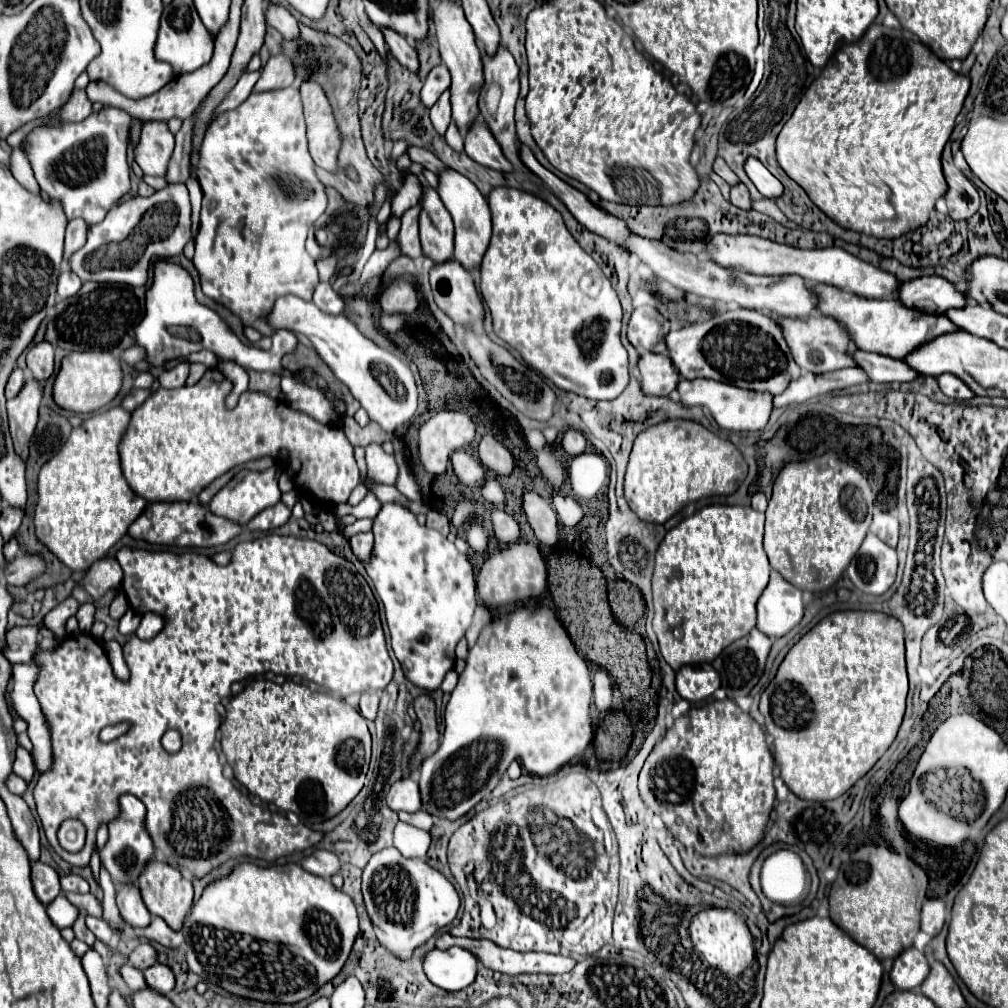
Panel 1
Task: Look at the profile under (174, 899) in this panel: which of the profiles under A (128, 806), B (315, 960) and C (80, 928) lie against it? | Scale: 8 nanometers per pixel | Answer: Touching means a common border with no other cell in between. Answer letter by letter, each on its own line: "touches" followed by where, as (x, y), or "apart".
A: touches (144, 869)
B: touches (186, 916)
C: apart

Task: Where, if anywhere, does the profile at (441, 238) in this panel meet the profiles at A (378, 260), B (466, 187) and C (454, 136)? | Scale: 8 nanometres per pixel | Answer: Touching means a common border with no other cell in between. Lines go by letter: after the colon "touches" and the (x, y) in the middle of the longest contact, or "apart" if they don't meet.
A: apart
B: touches (451, 219)
C: apart

